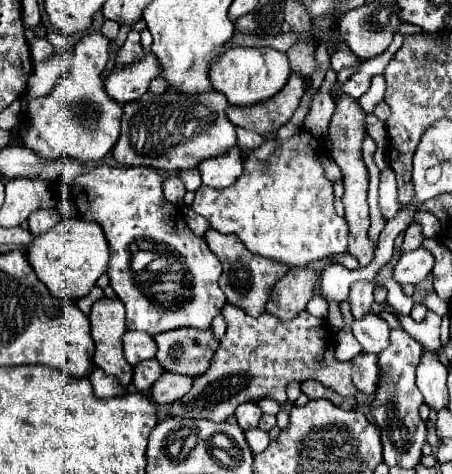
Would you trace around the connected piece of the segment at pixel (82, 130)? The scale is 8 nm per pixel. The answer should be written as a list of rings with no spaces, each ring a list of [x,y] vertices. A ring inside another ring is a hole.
[[[89,34],[75,44],[71,76],[61,78],[51,94],[29,100],[29,110],[25,114],[31,126],[25,136],[27,148],[43,158],[79,158],[83,162],[93,162],[101,160],[115,146],[121,130],[121,106],[103,90],[101,74],[107,62],[109,38],[103,34]]]

